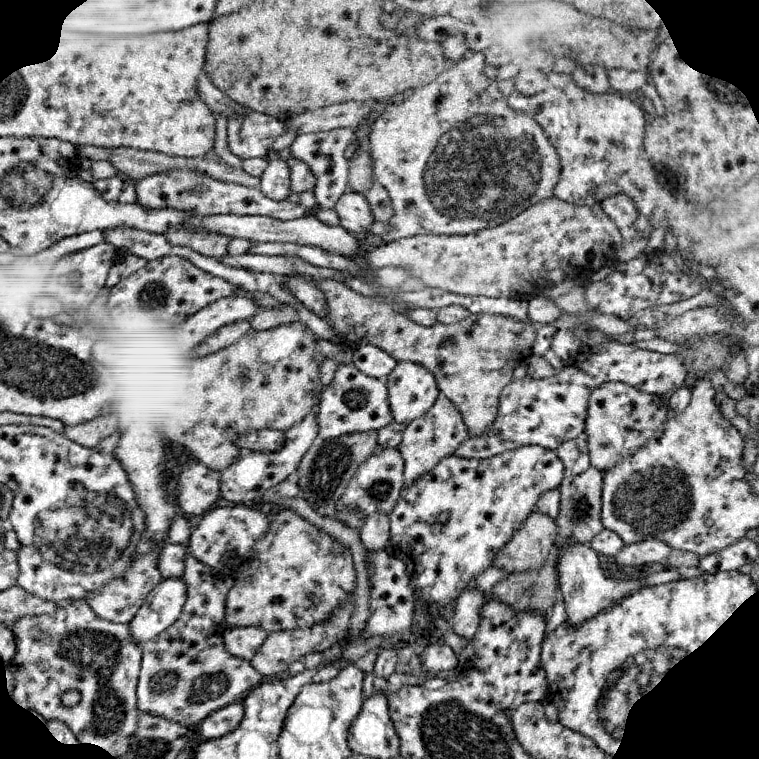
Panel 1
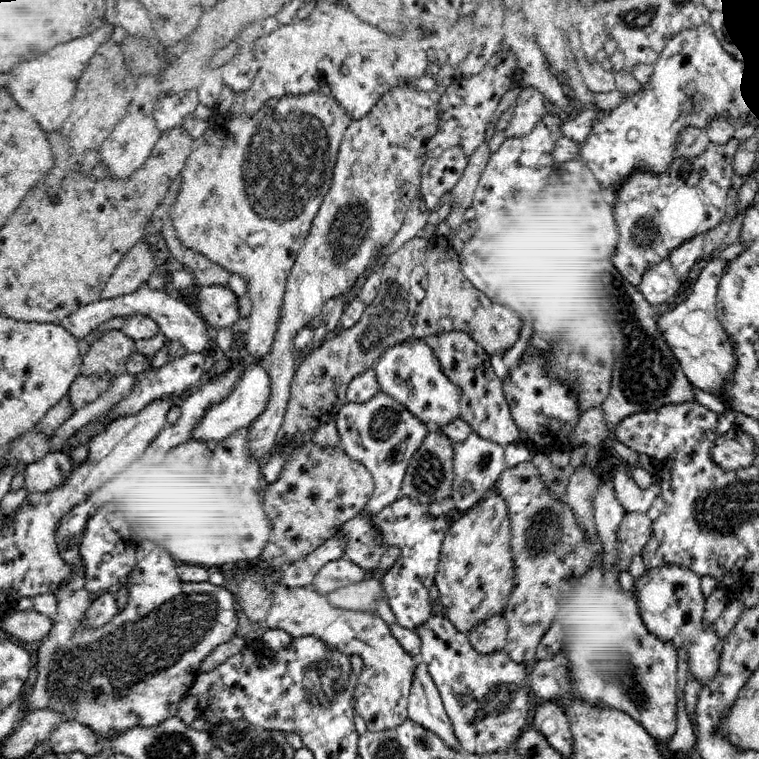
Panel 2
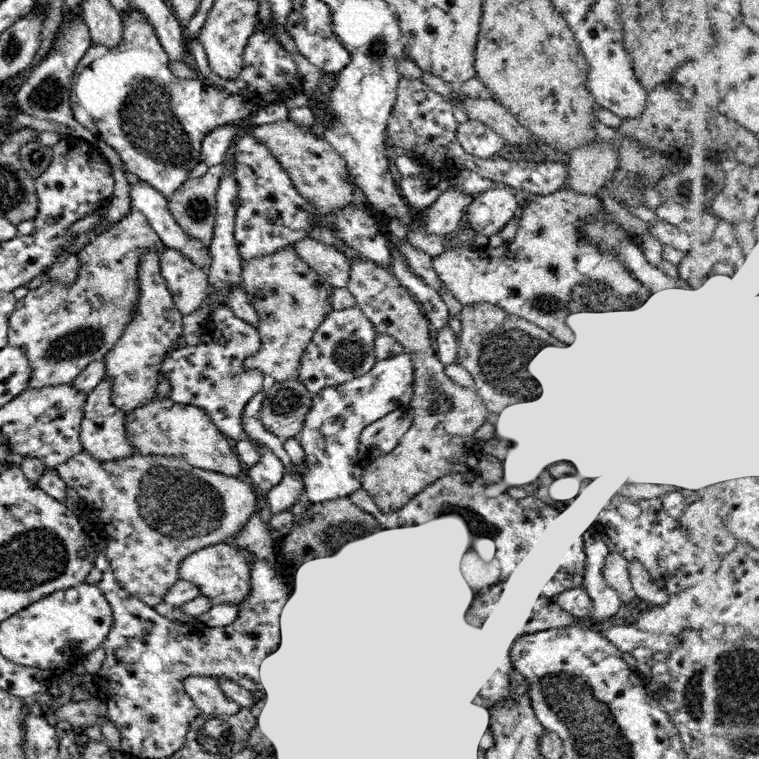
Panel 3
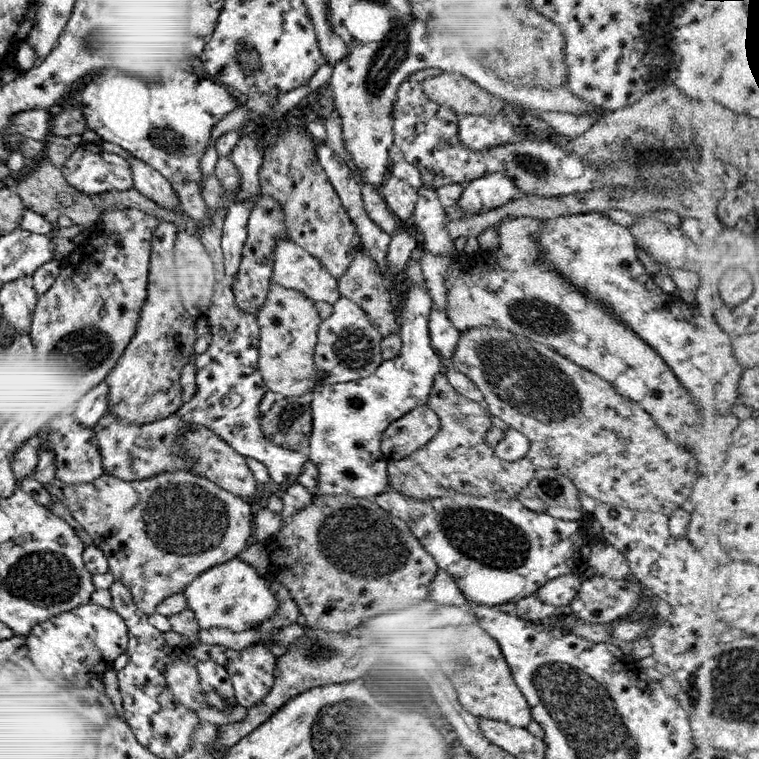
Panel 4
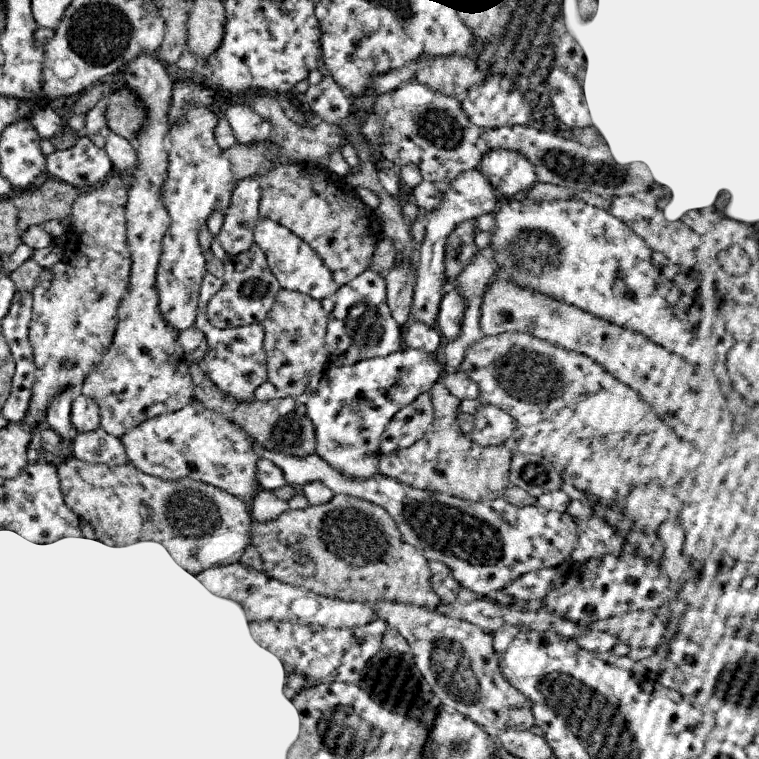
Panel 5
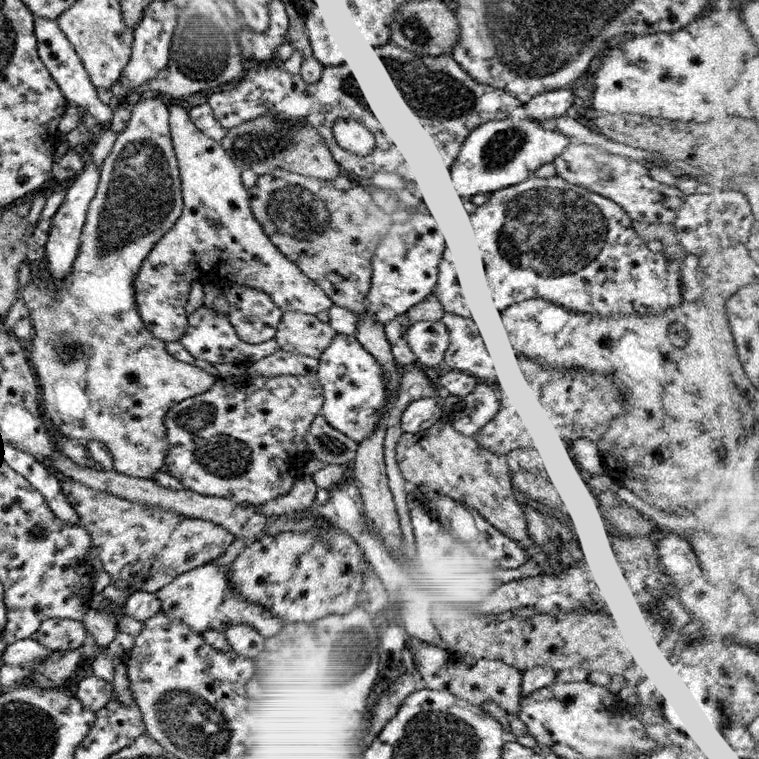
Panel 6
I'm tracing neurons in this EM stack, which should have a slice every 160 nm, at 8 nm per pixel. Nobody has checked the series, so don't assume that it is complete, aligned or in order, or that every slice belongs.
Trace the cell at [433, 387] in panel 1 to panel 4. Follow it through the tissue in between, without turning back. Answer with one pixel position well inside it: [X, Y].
[346, 415]

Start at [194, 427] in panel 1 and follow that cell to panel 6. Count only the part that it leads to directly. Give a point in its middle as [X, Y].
[303, 334]

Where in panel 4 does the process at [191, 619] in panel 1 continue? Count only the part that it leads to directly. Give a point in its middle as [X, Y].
[77, 462]

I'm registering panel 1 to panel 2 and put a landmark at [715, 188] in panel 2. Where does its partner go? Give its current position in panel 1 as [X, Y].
[733, 526]

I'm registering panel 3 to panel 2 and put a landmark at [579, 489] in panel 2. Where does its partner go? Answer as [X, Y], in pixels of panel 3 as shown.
[217, 542]

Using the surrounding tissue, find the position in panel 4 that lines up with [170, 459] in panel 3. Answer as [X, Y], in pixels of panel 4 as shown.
[176, 473]

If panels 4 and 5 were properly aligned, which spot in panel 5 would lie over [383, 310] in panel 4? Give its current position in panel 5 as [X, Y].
[399, 304]

